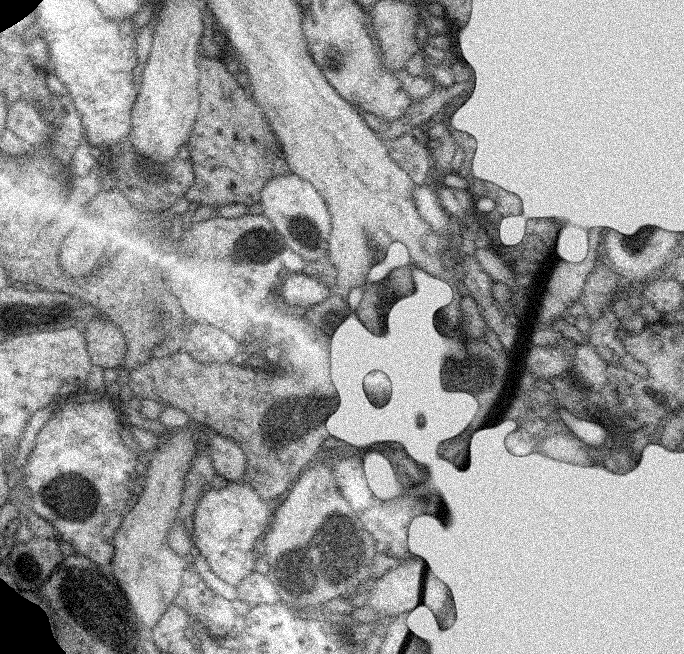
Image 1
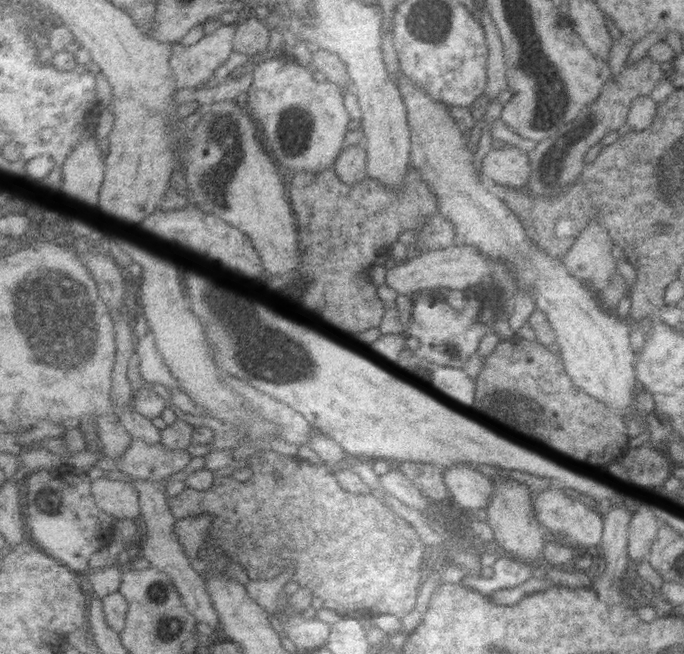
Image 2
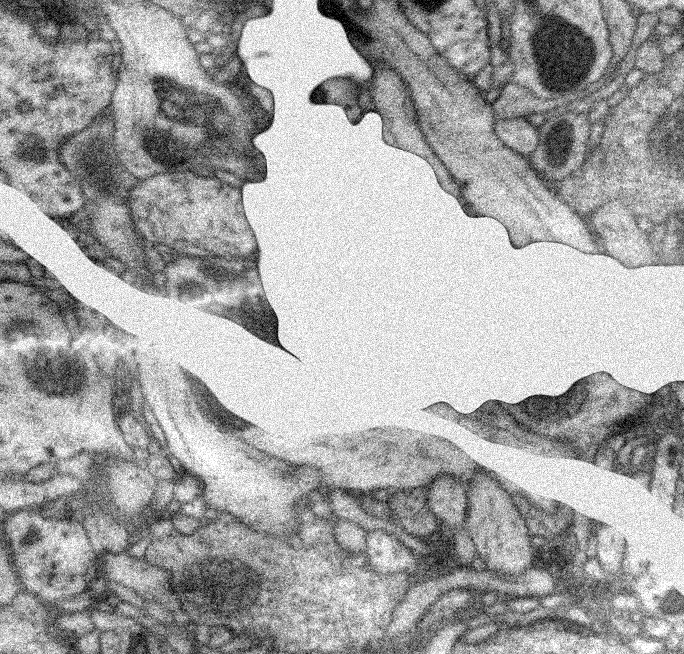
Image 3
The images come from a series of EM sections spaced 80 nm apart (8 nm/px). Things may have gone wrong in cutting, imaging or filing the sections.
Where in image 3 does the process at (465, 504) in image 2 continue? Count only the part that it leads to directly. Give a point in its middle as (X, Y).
(450, 498)

